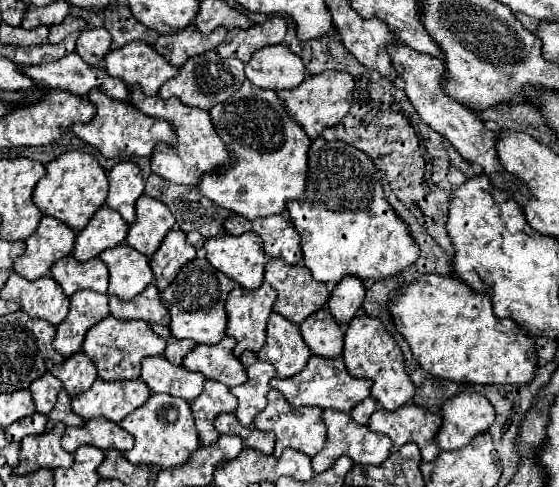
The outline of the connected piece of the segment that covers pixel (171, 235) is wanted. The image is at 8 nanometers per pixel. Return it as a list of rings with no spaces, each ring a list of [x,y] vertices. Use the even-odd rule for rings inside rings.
[[[180,229],[168,231],[160,249],[150,257],[150,267],[154,271],[158,291],[164,291],[174,281],[180,267],[192,261],[194,257],[196,249],[186,241],[186,233]]]

